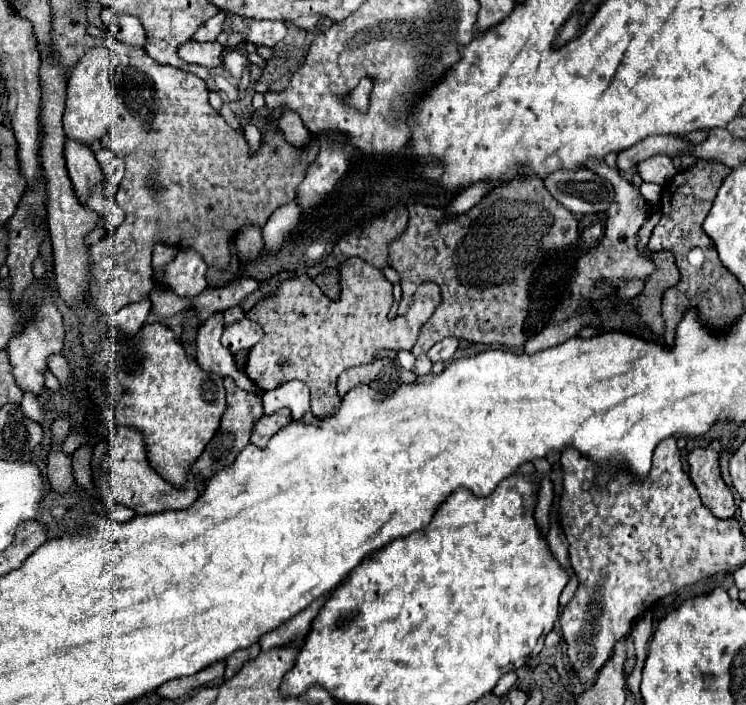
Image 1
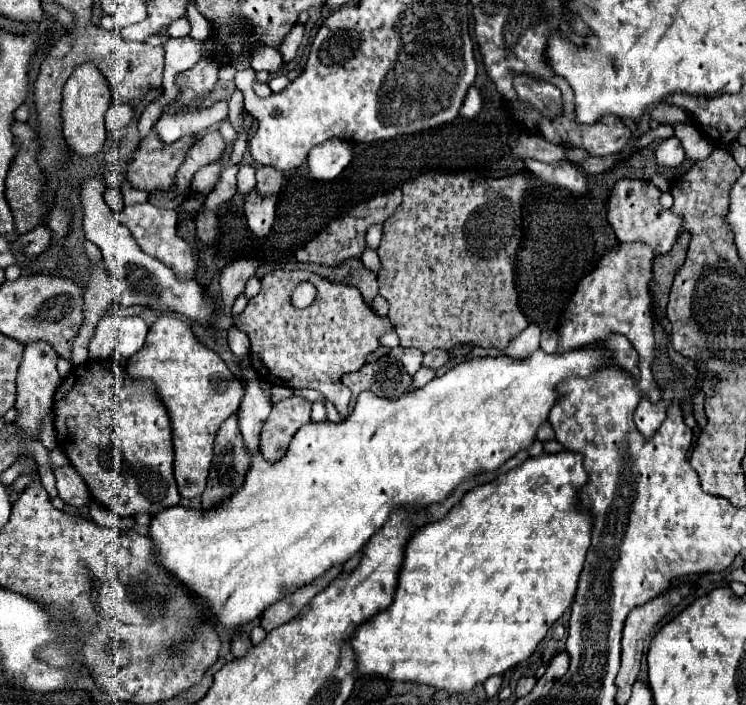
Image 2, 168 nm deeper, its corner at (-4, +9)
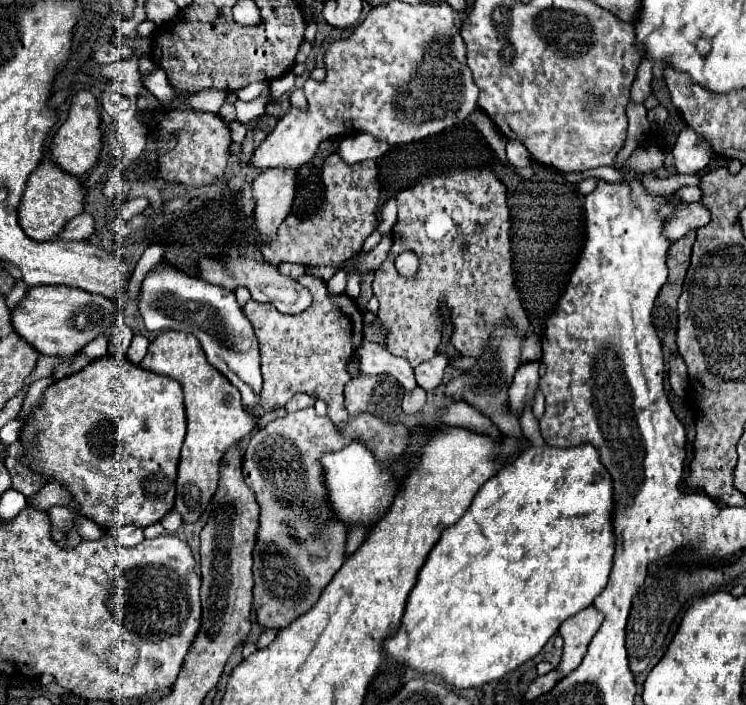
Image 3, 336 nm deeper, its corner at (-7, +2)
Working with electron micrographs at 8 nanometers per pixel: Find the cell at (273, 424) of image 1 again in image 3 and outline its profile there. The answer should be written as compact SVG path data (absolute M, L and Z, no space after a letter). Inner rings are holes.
M314 408L286 414L250 438L242 474L260 506L260 528L252 552L252 606L256 610L258 624L264 630L282 630L306 614L344 564L348 526L340 522L334 516L332 506L328 506L320 456L326 452L338 452L358 440L374 454L378 464L388 466L386 462L402 456L408 446L408 438L410 430L404 424L390 426L372 414L356 416L354 426L348 424L346 432L338 432L330 418L318 416ZM286 528L290 528L296 536L290 536Z

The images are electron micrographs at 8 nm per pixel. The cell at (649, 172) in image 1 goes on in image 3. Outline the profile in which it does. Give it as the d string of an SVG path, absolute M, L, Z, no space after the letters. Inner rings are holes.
M686 126L676 138L672 154L678 174L698 174L702 168L708 166L714 150L702 136L696 134L694 128Z

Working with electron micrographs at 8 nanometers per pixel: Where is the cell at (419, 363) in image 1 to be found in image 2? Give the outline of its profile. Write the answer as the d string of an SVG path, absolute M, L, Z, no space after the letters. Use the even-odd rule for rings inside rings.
M397 347L397 349L391 349L389 355L393 355L395 359L399 359L403 365L405 365L405 371L409 375L415 375L419 371L419 367L423 365L423 351L417 351L417 349L403 349L403 347Z

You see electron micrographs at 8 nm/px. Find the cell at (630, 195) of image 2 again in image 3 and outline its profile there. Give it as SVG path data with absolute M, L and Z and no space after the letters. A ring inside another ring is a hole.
M694 202L680 206L674 216L672 216L672 206L664 206L664 210L660 210L660 212L668 214L668 226L664 226L664 234L668 234L670 242L674 242L674 240L682 238L686 232L698 230L710 222L708 208L694 204Z

